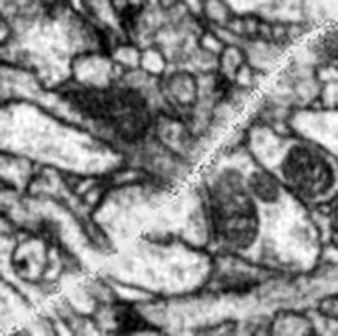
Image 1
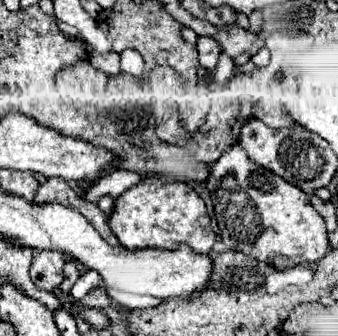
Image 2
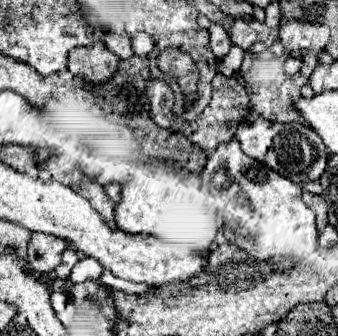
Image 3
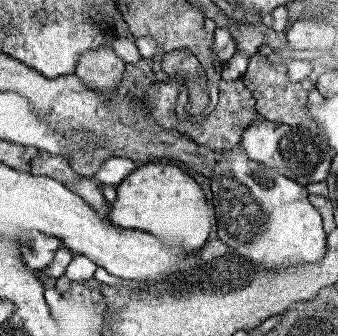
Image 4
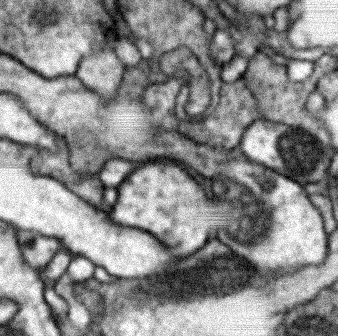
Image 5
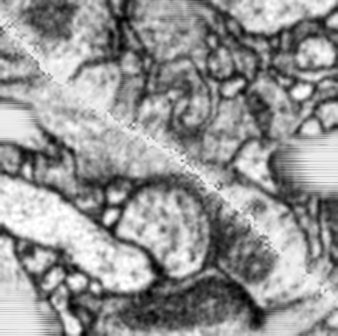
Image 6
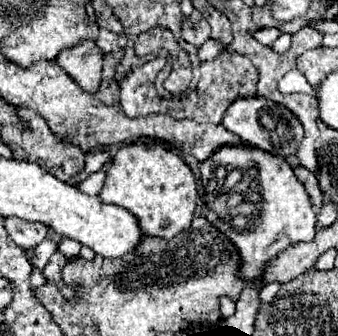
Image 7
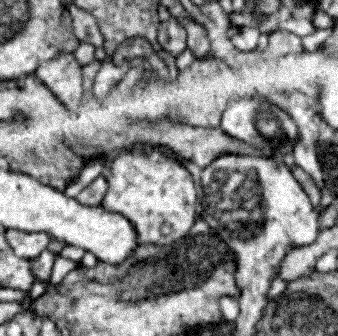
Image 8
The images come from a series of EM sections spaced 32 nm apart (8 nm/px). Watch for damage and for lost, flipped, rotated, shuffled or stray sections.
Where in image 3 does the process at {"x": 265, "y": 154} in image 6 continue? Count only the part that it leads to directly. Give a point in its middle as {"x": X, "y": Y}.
{"x": 298, "y": 153}

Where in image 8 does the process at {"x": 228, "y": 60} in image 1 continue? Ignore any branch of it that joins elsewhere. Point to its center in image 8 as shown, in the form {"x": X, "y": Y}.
{"x": 172, "y": 37}

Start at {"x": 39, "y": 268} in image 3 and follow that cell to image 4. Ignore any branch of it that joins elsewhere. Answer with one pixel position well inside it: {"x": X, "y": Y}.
{"x": 38, "y": 251}

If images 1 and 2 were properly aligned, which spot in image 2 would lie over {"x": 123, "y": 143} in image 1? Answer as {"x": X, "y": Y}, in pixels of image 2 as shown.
{"x": 125, "y": 145}

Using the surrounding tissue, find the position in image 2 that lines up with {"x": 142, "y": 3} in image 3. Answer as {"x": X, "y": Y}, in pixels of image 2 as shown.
{"x": 127, "y": 21}

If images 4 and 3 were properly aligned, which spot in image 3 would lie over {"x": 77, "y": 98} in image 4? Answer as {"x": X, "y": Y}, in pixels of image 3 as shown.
{"x": 71, "y": 95}

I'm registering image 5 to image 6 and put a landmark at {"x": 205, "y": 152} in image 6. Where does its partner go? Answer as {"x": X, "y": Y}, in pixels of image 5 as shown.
{"x": 212, "y": 137}

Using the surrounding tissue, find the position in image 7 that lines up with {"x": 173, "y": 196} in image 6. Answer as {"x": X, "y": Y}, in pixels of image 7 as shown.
{"x": 153, "y": 155}

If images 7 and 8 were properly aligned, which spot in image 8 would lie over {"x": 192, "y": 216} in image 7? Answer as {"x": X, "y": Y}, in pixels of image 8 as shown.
{"x": 193, "y": 221}

